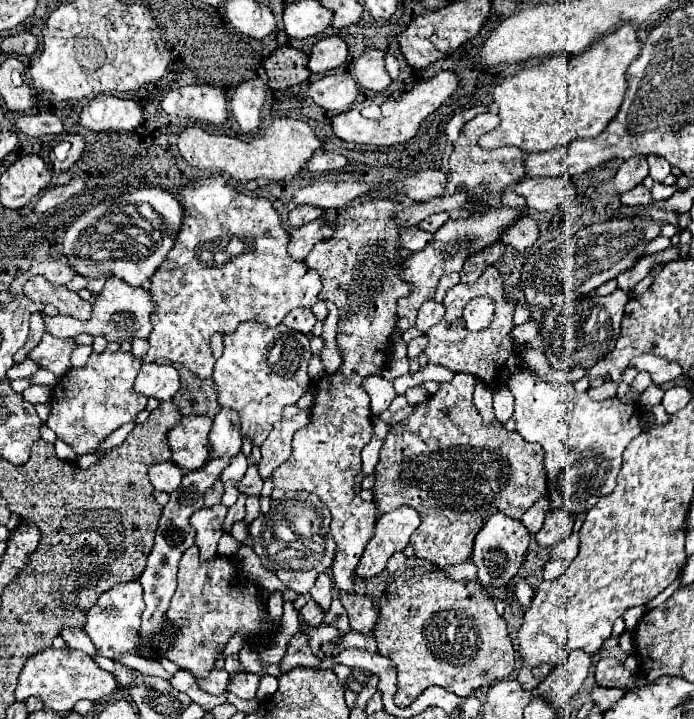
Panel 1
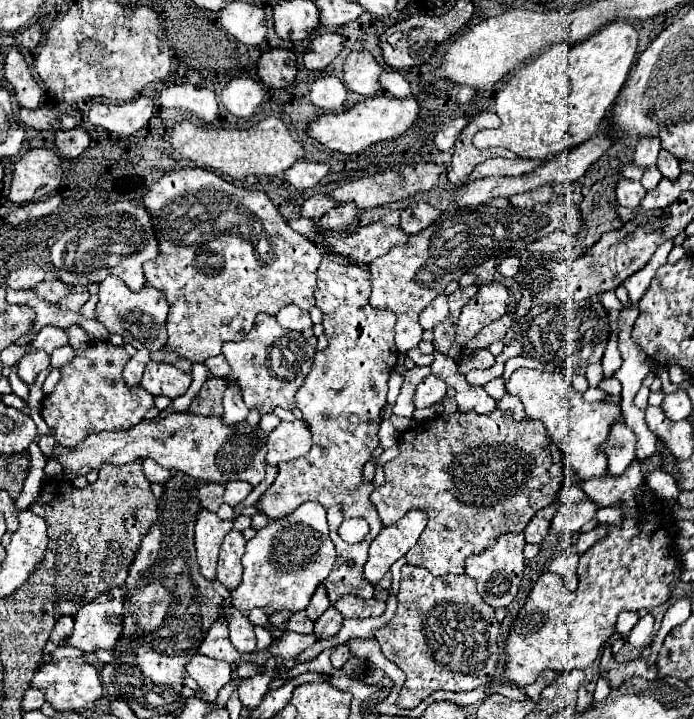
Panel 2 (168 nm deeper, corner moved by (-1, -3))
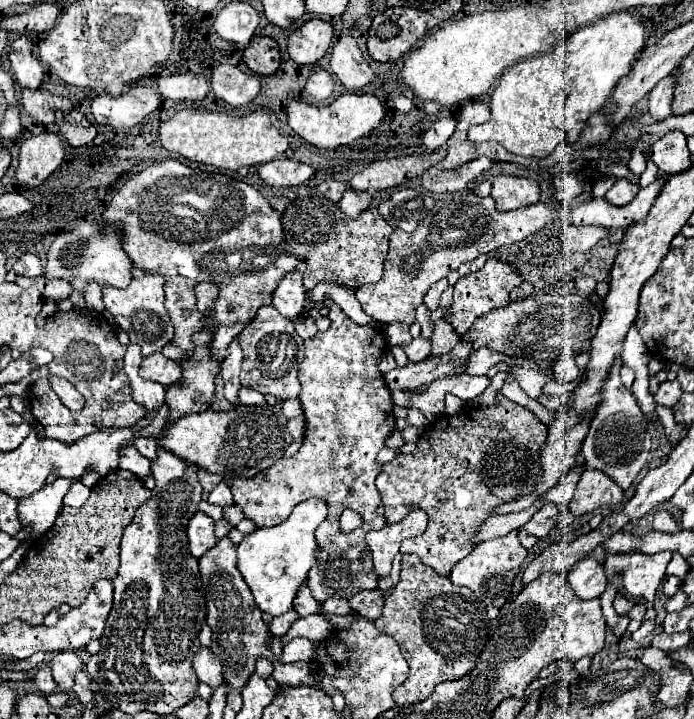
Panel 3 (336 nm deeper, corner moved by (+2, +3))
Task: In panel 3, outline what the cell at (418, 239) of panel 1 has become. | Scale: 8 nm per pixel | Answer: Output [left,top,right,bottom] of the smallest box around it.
[281,194,393,288]

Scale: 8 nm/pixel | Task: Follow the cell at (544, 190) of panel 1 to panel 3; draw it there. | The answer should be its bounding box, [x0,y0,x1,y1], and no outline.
[491,176,541,210]

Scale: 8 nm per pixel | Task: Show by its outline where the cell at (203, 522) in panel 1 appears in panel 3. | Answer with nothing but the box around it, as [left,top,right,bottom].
[187,512,217,558]

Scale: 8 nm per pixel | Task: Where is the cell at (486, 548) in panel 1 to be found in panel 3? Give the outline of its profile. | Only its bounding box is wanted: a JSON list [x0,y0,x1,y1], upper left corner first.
[449,530,527,606]

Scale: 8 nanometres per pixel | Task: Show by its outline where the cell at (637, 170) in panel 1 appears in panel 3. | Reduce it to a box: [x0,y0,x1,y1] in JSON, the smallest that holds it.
[649,76,675,122]

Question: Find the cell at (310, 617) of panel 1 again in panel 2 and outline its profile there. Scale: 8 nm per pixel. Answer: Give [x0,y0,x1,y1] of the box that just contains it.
[284,612,314,634]

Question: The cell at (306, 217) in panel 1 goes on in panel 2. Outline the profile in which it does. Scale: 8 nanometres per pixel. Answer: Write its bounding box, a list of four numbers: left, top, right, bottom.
[302,194,338,220]

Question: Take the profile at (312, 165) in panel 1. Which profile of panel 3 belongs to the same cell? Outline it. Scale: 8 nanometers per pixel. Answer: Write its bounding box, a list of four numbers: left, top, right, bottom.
[259,158,315,186]

